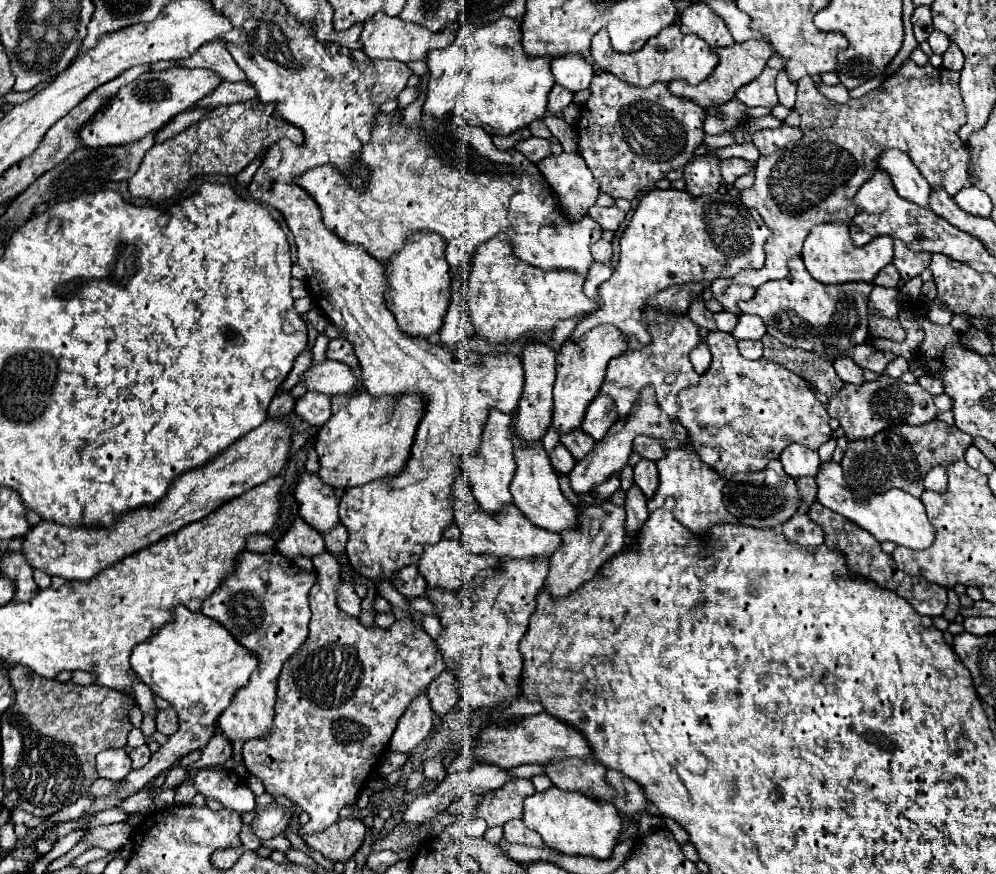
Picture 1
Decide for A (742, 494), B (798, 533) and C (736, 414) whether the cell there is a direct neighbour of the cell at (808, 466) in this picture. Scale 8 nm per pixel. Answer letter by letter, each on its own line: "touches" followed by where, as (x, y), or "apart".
A: touches (785, 470)
B: apart
C: touches (797, 443)

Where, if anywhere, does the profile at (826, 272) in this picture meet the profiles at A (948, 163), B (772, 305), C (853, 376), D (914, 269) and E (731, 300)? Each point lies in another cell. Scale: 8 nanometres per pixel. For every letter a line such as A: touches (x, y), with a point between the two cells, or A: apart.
A: touches (815, 226)
B: touches (826, 283)
C: apart
D: touches (892, 250)
E: apart

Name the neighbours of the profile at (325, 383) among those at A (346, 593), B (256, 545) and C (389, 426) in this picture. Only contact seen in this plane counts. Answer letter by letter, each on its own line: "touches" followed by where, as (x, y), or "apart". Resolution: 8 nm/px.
A: apart
B: apart
C: touches (346, 394)

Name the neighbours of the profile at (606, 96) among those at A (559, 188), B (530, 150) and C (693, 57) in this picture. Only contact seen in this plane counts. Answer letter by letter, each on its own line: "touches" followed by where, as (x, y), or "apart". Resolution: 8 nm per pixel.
A: touches (590, 170)
B: apart
C: touches (630, 83)

